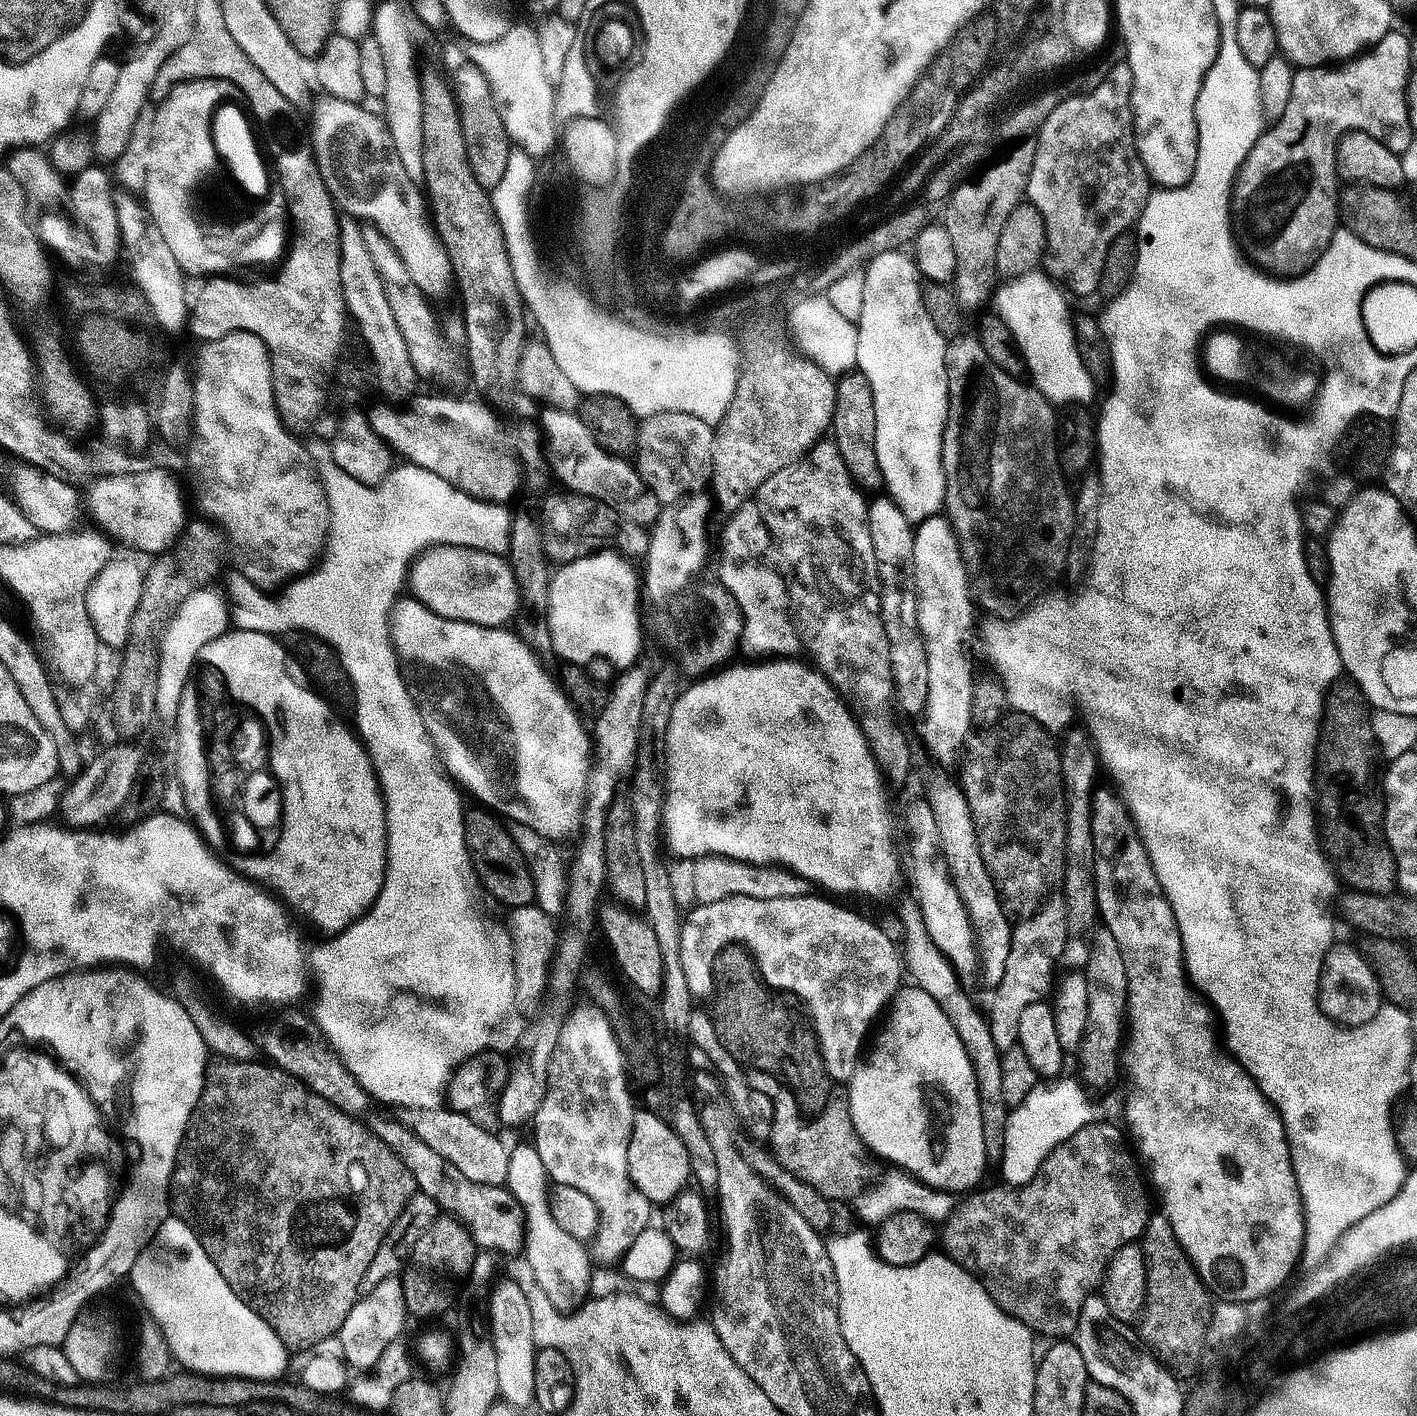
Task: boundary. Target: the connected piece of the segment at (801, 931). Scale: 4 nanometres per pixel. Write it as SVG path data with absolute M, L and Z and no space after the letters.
M809 894L789 900L759 900L735 896L722 902L693 907L693 912L687 913L678 937L678 968L686 974L689 990L693 997L697 998L701 993L709 993L709 968L712 968L713 956L716 956L717 949L720 949L725 941L748 940L748 944L752 944L752 948L756 950L760 964L764 964L764 973L767 973L768 980L782 988L799 992L804 1000L812 1004L820 1036L823 1037L828 1064L831 1065L831 1079L847 1082L856 1072L858 1061L865 1051L864 1043L867 1042L868 1035L869 1040L873 1035L872 1023L881 1019L882 1013L902 990L905 983L903 980L906 980L905 958L897 941L895 944L878 925L871 924L866 917L859 916L856 912L847 912L846 909L831 904L836 903L831 899L820 896Z

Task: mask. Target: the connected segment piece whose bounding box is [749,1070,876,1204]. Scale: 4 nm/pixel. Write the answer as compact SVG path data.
M751 1071L749 1073L752 1087L773 1099L775 1108L775 1117L773 1118L773 1132L770 1141L773 1155L783 1153L786 1158L782 1162L785 1171L794 1174L806 1183L813 1186L827 1201L836 1204L836 1202L853 1203L855 1198L867 1190L875 1181L876 1174L875 1157L869 1152L868 1148L862 1142L860 1135L854 1130L853 1120L850 1118L847 1103L840 1102L831 1107L829 1105L820 1115L820 1118L814 1118L808 1122L799 1114L800 1104L795 1097L795 1093L790 1091L783 1083L771 1073Z

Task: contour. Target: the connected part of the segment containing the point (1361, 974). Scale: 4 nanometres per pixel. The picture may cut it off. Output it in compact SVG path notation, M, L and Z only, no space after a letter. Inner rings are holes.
M1343 942L1333 944L1320 975L1320 1005L1324 1013L1343 1027L1361 1028L1374 1022L1385 1003L1385 994L1368 956Z

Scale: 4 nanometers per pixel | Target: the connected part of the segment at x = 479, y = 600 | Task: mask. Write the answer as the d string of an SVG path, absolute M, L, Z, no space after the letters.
M435 548L424 553L410 570L410 590L415 599L434 614L447 620L461 620L483 628L507 629L508 624L522 612L522 593L515 570L501 553L483 552L477 548Z

